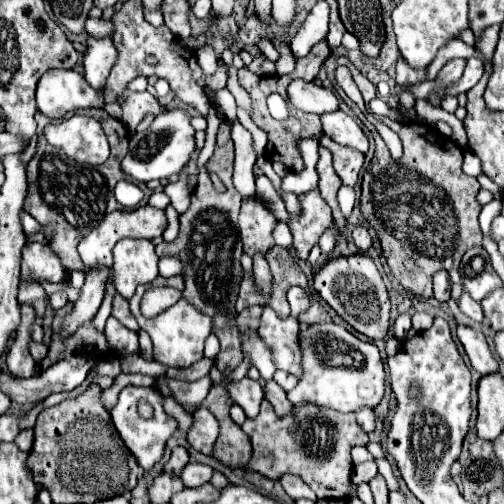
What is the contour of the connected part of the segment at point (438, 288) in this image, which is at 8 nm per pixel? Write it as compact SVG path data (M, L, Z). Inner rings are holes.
M440 270L434 274L434 298L438 302L450 300L450 278L448 278L446 270Z

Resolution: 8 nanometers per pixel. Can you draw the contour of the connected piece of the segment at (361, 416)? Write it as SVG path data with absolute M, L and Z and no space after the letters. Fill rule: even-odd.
M360 408L360 412L356 412L356 418L358 418L358 424L362 426L364 432L372 432L374 430L376 416L374 416L372 408Z

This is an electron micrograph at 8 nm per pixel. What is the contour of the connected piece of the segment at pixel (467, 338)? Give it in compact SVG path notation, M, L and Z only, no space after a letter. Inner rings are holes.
M458 326L458 340L462 342L468 358L470 358L470 364L476 372L480 372L482 376L484 374L492 374L498 370L498 362L494 360L488 344L486 344L486 338L480 330L474 330L474 328L468 328L468 326Z

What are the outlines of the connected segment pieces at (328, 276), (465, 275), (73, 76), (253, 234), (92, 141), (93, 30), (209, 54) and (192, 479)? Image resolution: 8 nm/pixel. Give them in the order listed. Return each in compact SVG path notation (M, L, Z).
M366 254L348 258L340 256L336 260L330 260L316 272L314 290L318 292L320 300L324 300L356 332L364 334L370 340L386 338L390 330L390 300L376 264Z
M472 248L464 254L460 264L460 278L464 290L476 300L484 300L488 294L502 286L502 280L492 268L490 256L484 248Z
M48 70L36 88L36 104L48 118L62 118L70 110L100 106L104 100L88 88L82 74L74 70Z
M252 196L242 200L238 222L240 222L240 236L244 242L244 252L248 256L256 252L266 254L274 246L272 228L276 224L276 218L266 210L260 198Z
M76 114L68 120L52 122L44 128L44 138L80 164L104 164L110 156L108 140L100 122L88 116Z
M88 18L86 20L86 32L92 36L92 38L112 38L112 30L114 30L114 24L110 20L104 20L104 18Z
M204 44L202 48L196 50L196 56L198 56L198 62L202 64L202 70L206 72L206 75L211 75L212 72L216 72L216 64L218 64L218 56L214 52L214 48L210 44Z
M186 464L180 478L184 482L184 486L188 488L196 488L196 486L202 486L204 482L208 482L212 476L212 468L206 466L206 464Z

